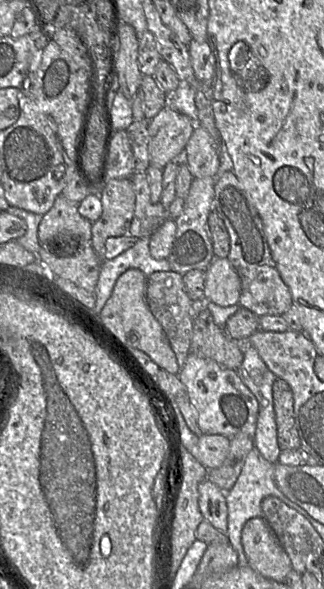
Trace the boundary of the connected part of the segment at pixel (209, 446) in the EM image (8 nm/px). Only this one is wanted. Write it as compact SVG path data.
M202 434L191 454L207 469L220 467L225 461L230 446L230 438L217 434Z

